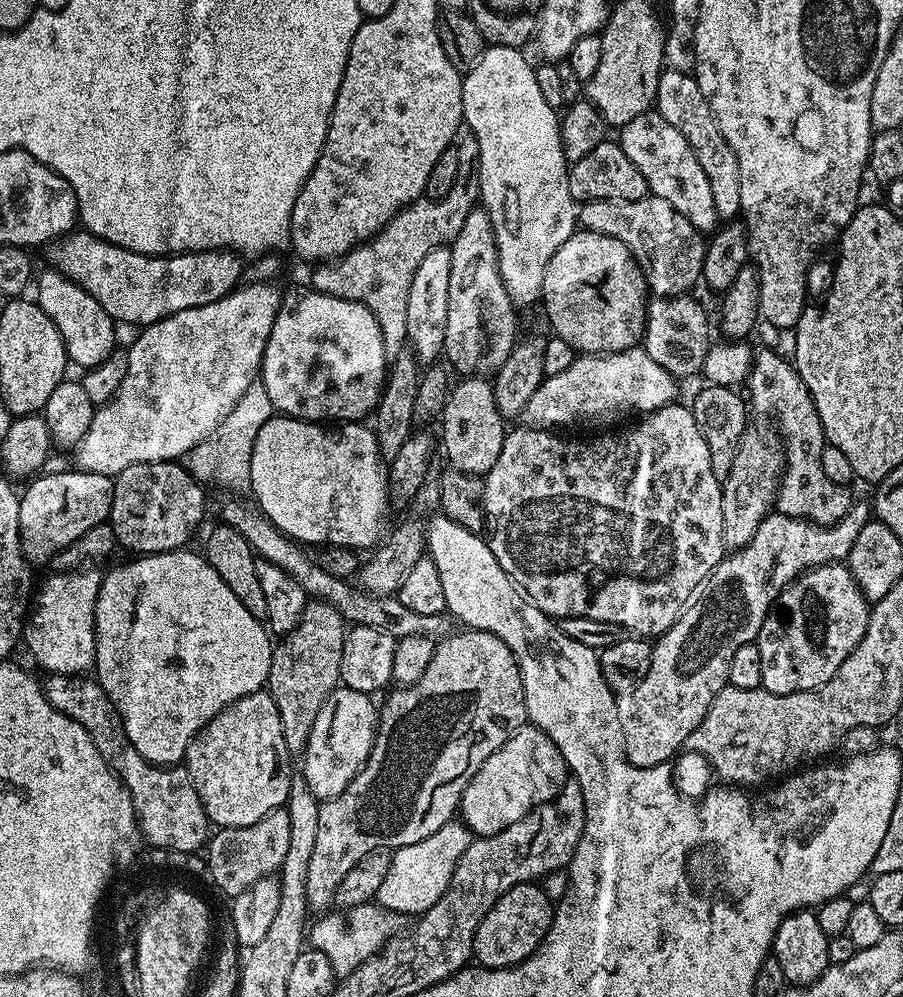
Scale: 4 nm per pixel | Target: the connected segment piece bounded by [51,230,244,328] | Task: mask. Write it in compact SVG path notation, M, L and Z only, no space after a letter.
M83 230L55 241L51 248L51 267L55 271L82 286L117 323L140 324L142 328L182 310L221 300L243 277L241 257L227 250L147 256L114 246Z

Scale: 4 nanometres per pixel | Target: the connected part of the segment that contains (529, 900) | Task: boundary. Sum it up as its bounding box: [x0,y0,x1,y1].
[472,883,554,968]

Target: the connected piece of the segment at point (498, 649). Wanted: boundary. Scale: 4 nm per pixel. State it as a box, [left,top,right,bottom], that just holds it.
[306,630,528,911]

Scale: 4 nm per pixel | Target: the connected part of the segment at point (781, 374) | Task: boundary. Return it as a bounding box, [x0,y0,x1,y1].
[746,347,854,524]

